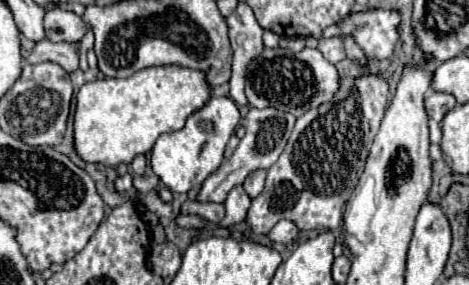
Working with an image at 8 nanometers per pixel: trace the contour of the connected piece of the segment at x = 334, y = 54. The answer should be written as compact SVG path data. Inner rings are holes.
M342 37L320 39L318 49L322 51L322 55L324 55L330 63L338 63L338 61L346 59L346 53L344 53L344 41L342 41Z

